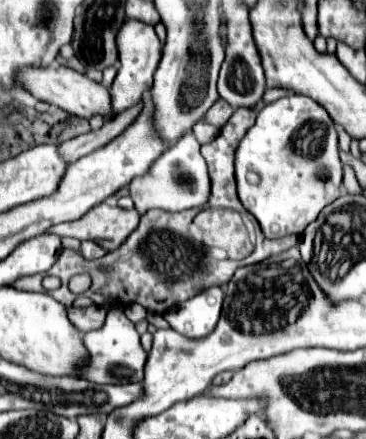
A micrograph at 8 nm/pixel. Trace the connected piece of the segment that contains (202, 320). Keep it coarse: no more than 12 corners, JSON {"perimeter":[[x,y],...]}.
{"perimeter":[[221,287],[175,305],[165,319],[177,333],[203,339],[221,315]]}

